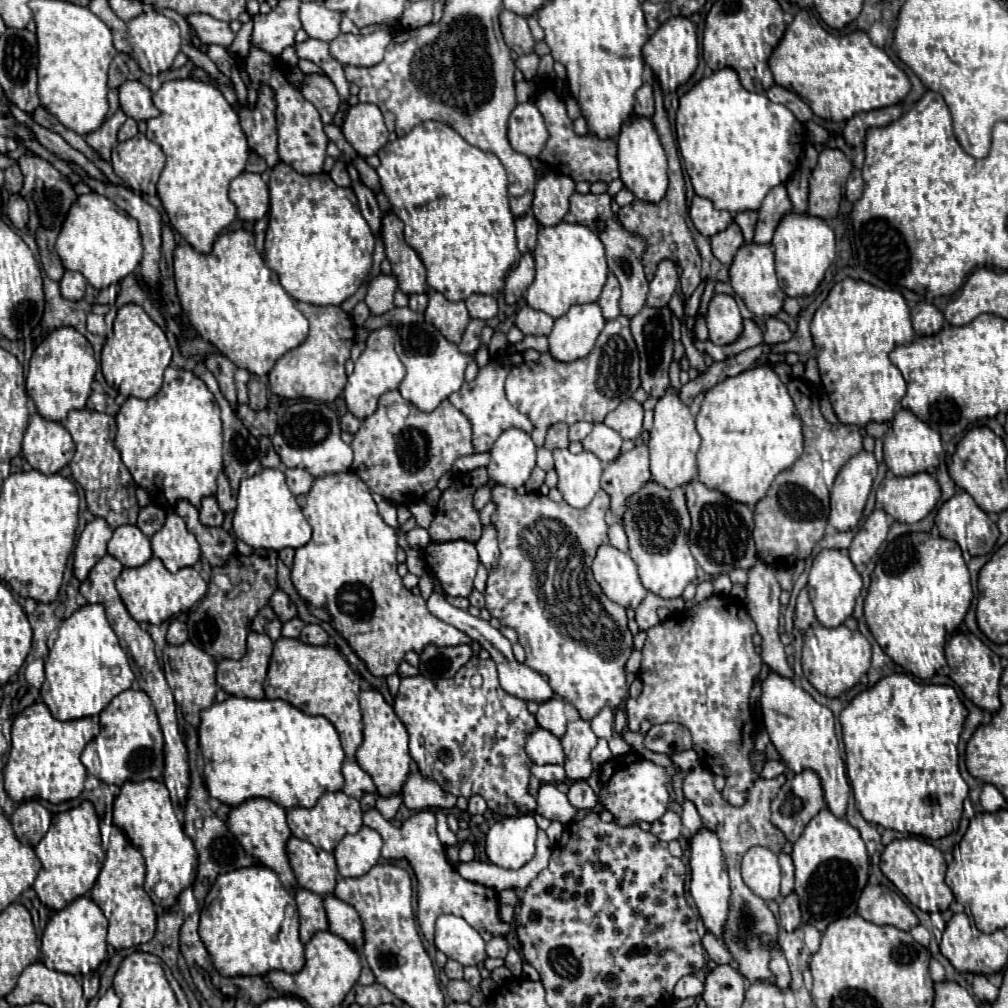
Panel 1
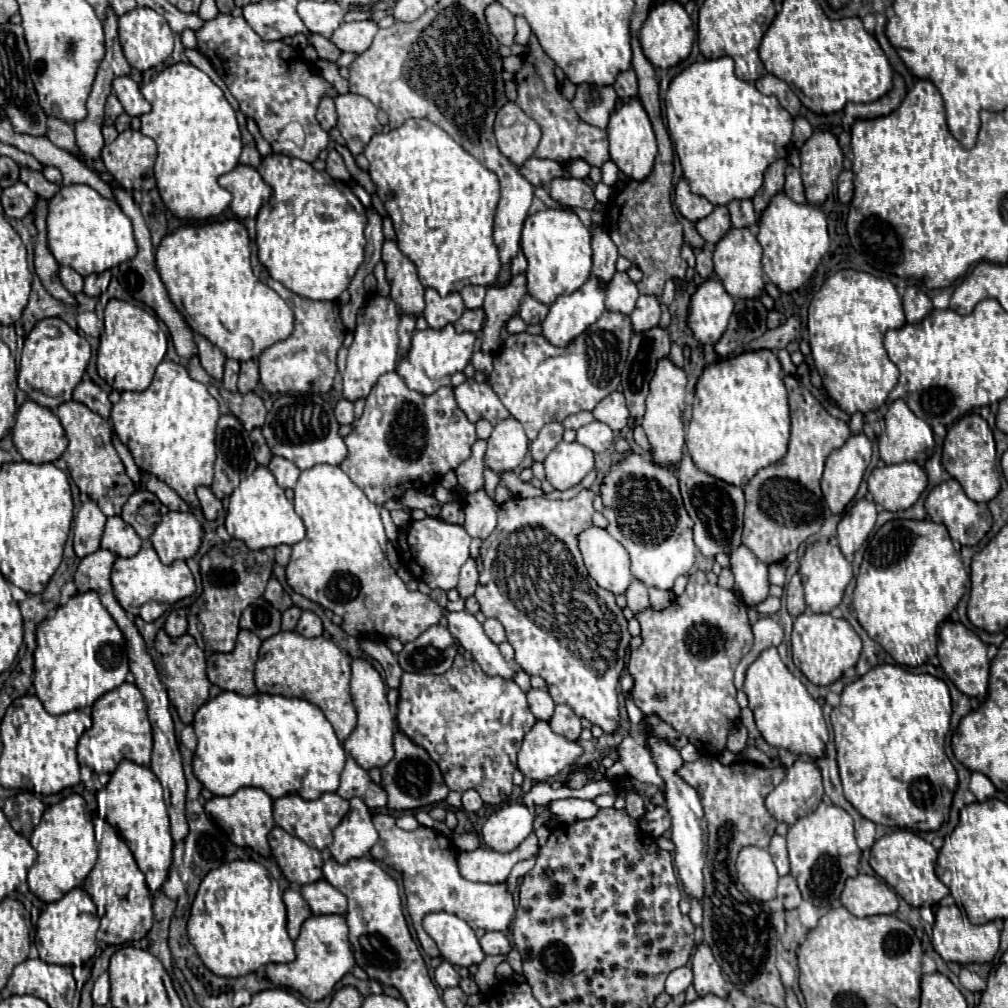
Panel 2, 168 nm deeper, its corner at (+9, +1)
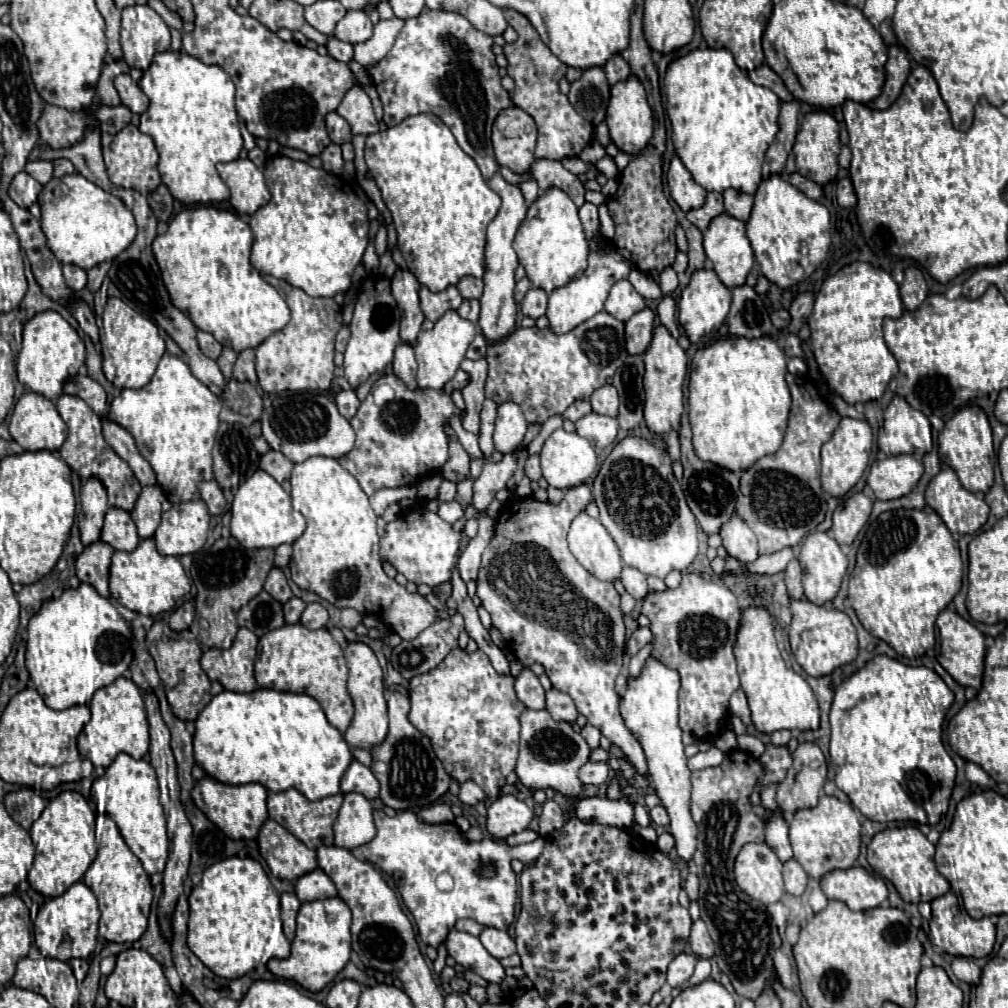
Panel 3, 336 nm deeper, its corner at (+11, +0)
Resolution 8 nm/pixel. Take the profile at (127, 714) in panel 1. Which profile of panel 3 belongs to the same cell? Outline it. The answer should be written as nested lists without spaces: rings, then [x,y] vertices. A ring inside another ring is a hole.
[[[118,677],[110,687],[102,687],[94,693],[90,701],[92,719],[82,729],[82,739],[78,739],[78,751],[82,759],[90,759],[94,767],[110,767],[118,753],[128,753],[134,759],[144,759],[148,753],[148,721],[140,689],[134,681]]]

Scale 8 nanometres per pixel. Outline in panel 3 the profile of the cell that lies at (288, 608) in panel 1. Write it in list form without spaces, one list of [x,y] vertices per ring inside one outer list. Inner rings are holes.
[[[274,567],[274,569],[270,571],[270,575],[268,575],[266,583],[264,583],[264,591],[266,591],[272,599],[276,599],[278,603],[286,603],[286,601],[292,597],[292,591],[290,591],[290,587],[288,587],[288,581],[286,581],[284,573],[282,573],[278,567]]]

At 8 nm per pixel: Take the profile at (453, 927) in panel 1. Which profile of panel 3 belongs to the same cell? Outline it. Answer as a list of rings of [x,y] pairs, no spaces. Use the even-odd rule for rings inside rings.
[[[452,927],[444,941],[448,955],[462,967],[478,973],[488,983],[502,983],[504,967],[480,943],[478,937]]]

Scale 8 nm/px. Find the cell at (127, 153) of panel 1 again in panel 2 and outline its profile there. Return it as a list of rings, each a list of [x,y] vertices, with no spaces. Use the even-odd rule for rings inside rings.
[[[124,130],[122,134],[118,134],[118,138],[104,146],[102,150],[102,160],[106,170],[126,188],[126,190],[152,190],[156,186],[156,178],[154,178],[154,160],[156,160],[156,142],[148,136],[144,136],[138,130]]]

